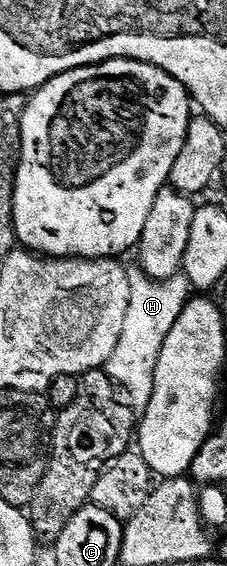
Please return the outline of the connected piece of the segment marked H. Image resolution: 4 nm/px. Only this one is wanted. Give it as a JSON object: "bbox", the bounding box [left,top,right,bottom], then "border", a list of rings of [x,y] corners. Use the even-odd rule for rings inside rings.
{"bbox":[106,272,190,412],"border":[[[143,272],[129,273],[128,279],[130,308],[126,308],[122,340],[118,340],[114,356],[110,356],[106,373],[123,393],[124,390],[128,393],[126,398],[133,411],[142,412],[150,404],[150,396],[154,392],[154,372],[158,368],[162,344],[166,344],[166,336],[170,336],[170,328],[174,328],[174,320],[178,320],[178,316],[182,316],[182,308],[186,308],[190,287],[183,273],[175,274],[164,282],[157,282]]]}

